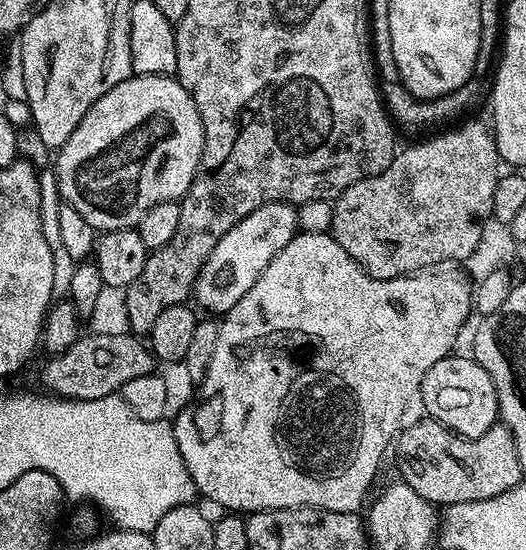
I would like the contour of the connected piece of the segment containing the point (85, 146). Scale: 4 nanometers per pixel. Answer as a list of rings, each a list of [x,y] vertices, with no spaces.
[[[133,75],[131,79],[114,85],[114,89],[110,89],[105,95],[98,97],[98,101],[94,101],[94,105],[90,105],[86,117],[82,117],[82,121],[78,121],[78,129],[74,129],[74,133],[70,133],[67,141],[55,152],[56,184],[60,190],[61,200],[74,209],[78,209],[78,213],[82,213],[82,217],[86,217],[86,221],[90,221],[90,225],[96,228],[97,232],[121,231],[127,227],[136,229],[139,228],[142,217],[146,217],[146,213],[150,213],[150,209],[154,209],[154,205],[175,203],[184,198],[198,173],[203,148],[202,117],[198,117],[198,109],[190,97],[190,93],[186,93],[186,89],[180,84],[179,79],[171,75]]]

